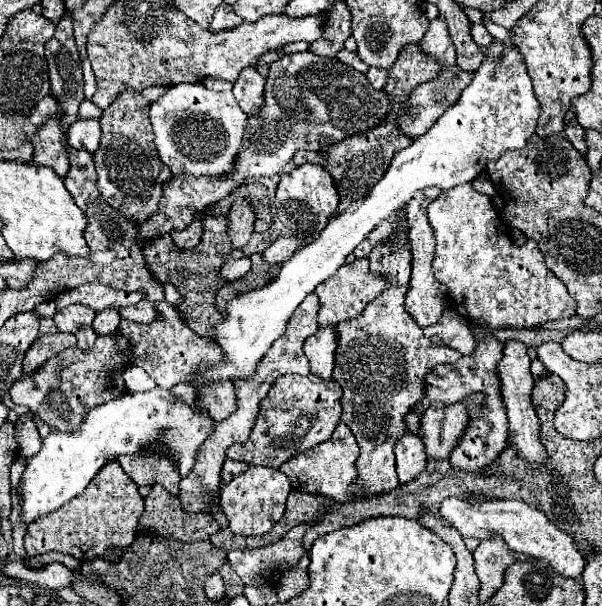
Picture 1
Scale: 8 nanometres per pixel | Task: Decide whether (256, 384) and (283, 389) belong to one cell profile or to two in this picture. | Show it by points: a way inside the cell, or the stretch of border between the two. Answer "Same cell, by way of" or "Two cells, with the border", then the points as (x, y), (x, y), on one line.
Two cells, with the border (249, 439), (261, 403), (275, 384), (275, 381), (279, 377), (288, 374), (305, 376), (310, 372)

